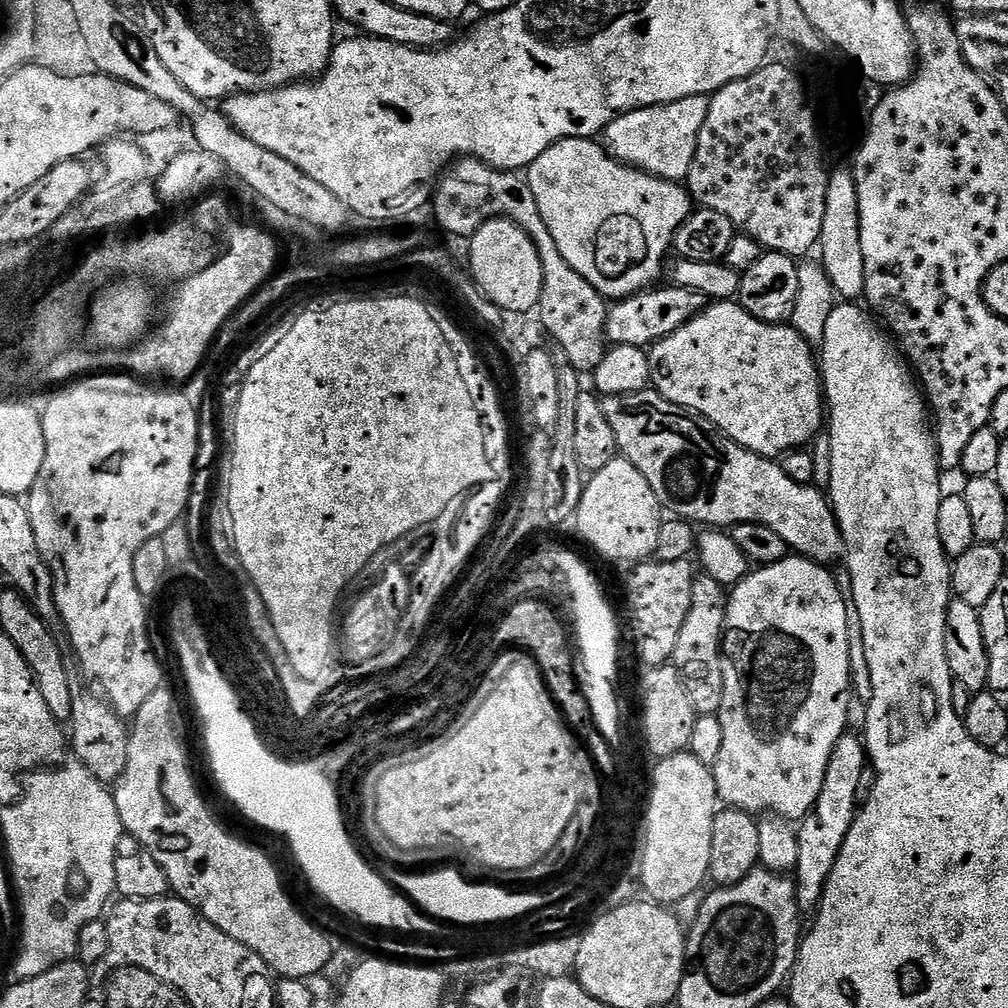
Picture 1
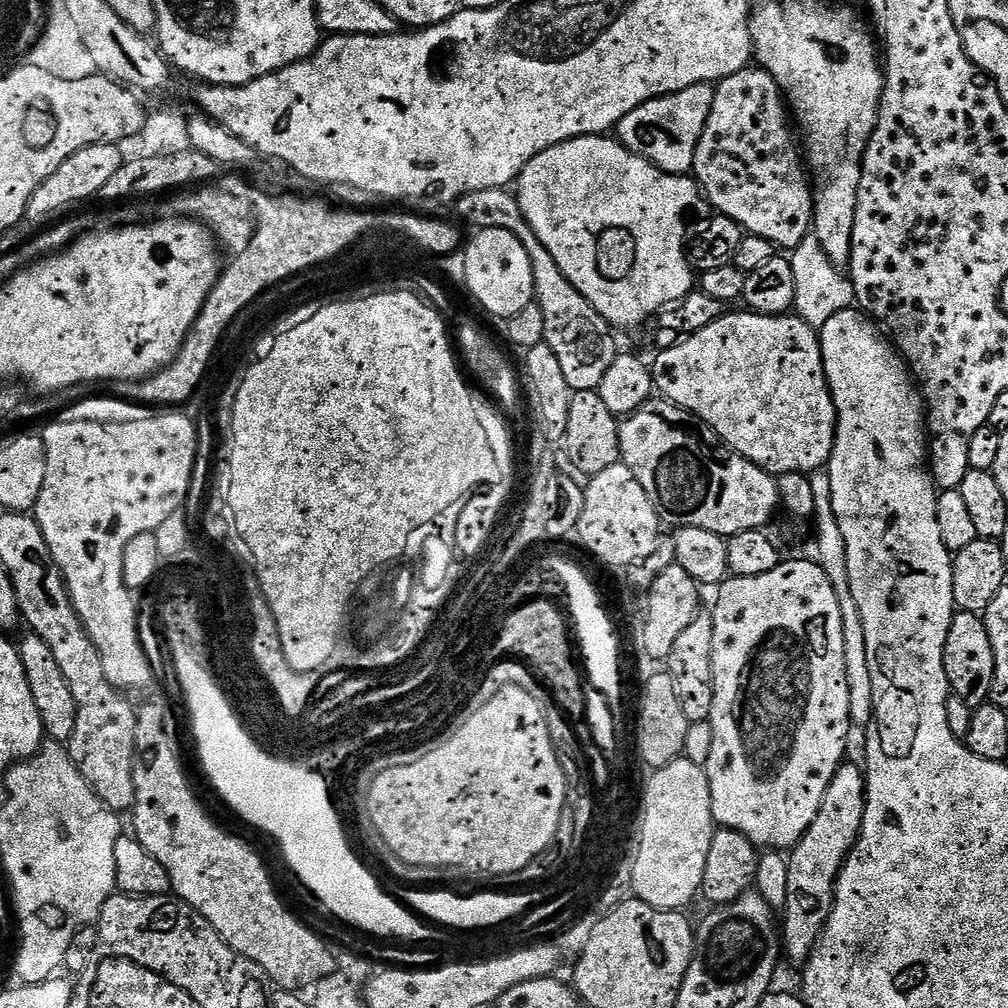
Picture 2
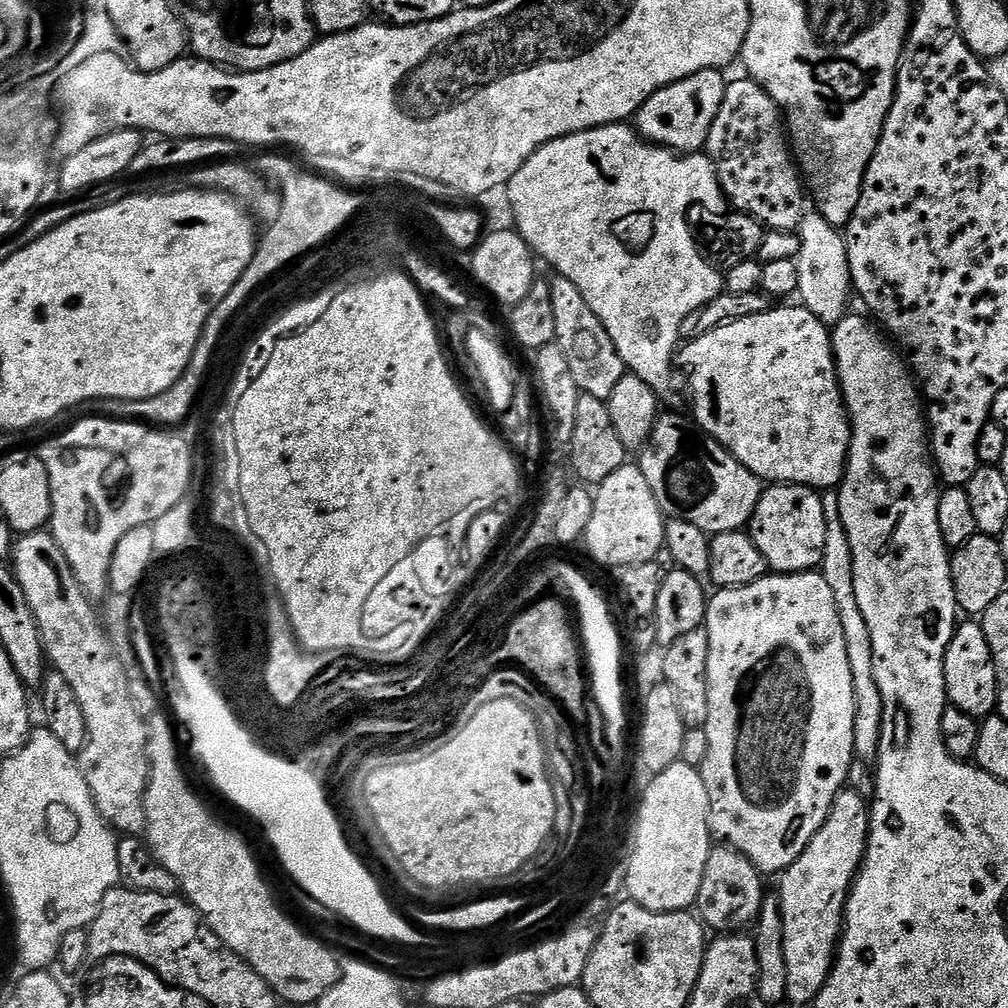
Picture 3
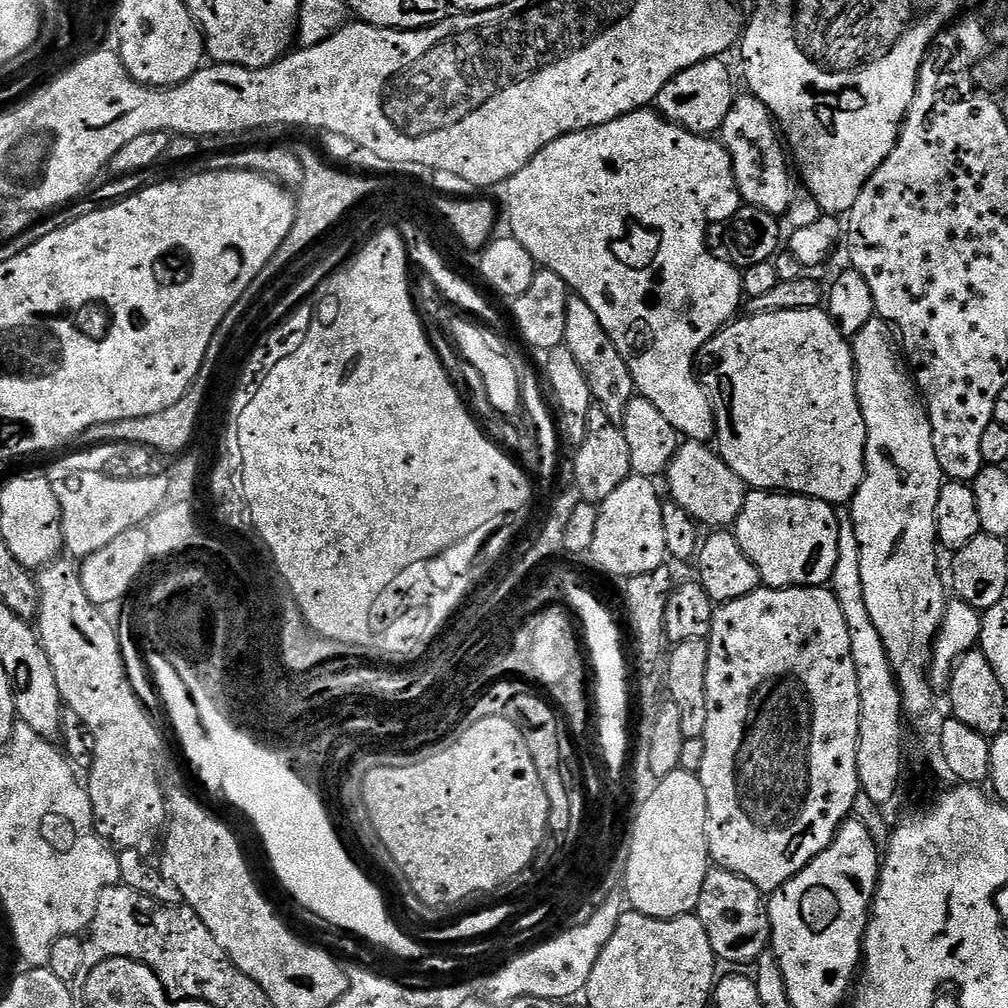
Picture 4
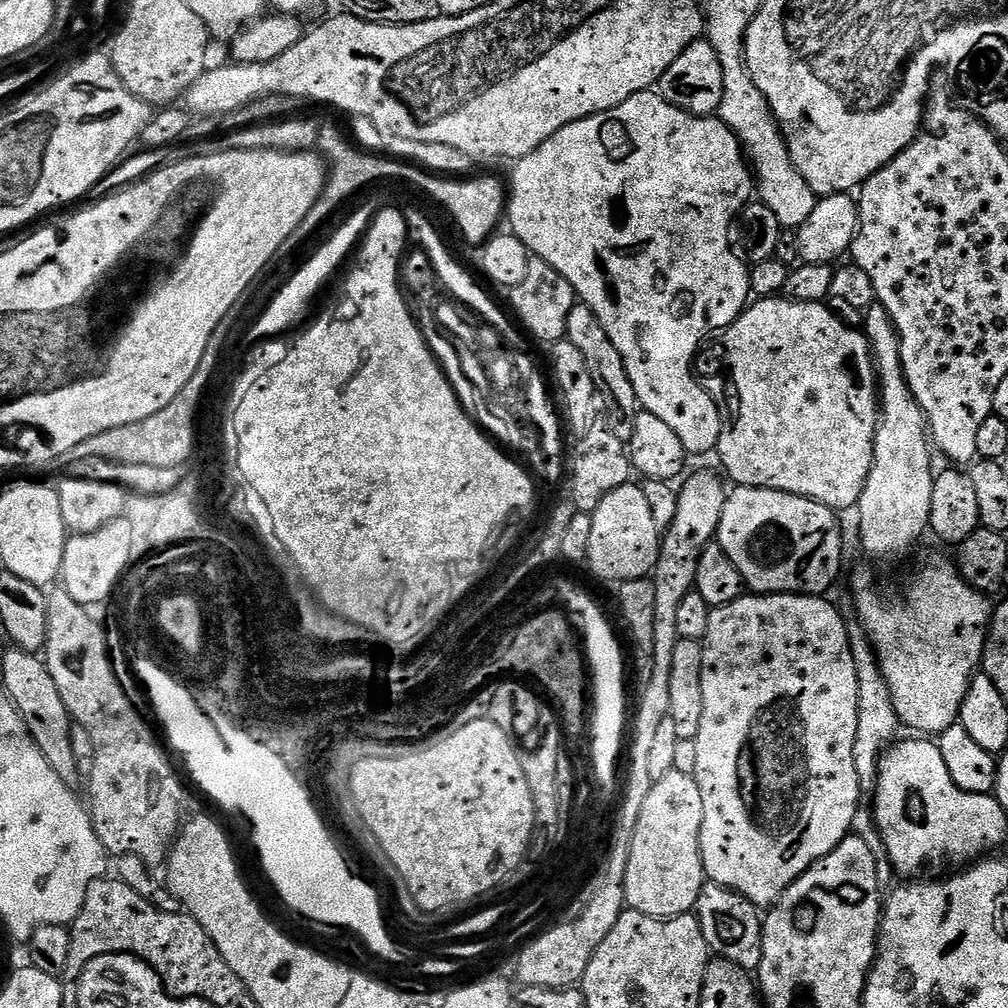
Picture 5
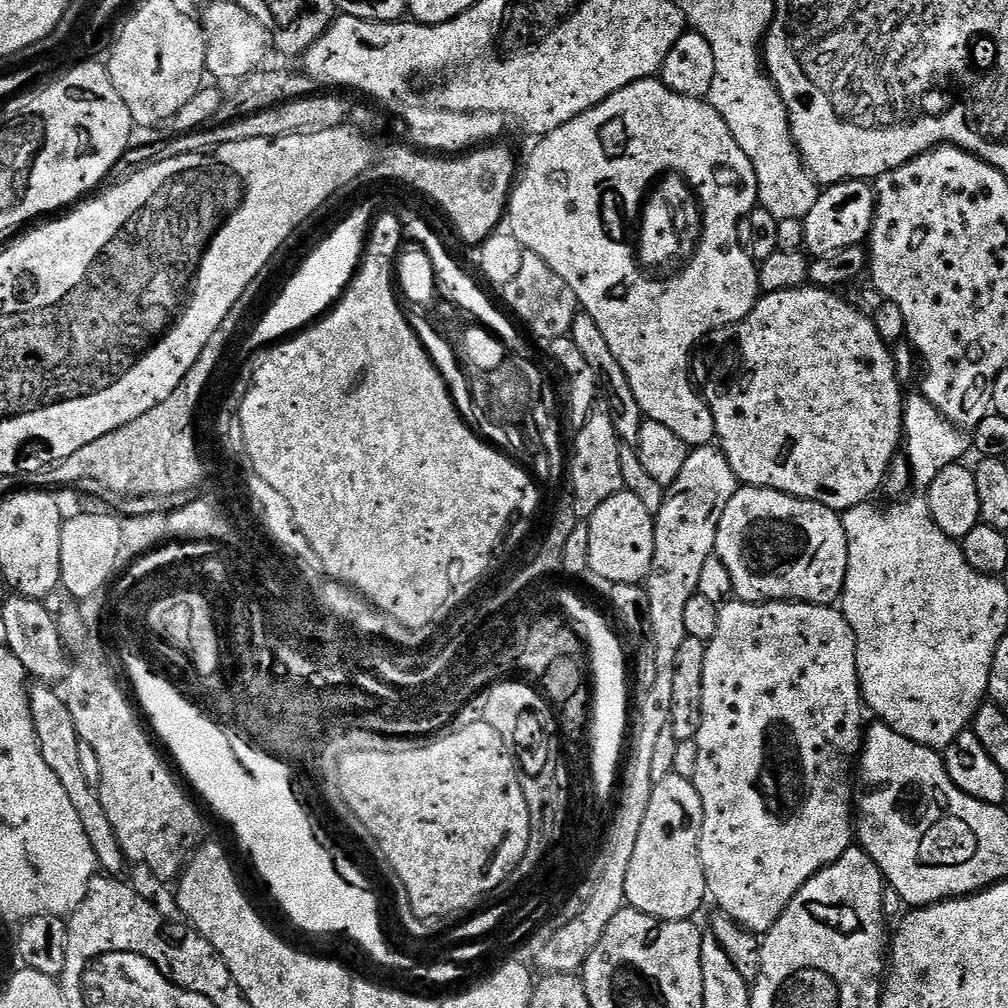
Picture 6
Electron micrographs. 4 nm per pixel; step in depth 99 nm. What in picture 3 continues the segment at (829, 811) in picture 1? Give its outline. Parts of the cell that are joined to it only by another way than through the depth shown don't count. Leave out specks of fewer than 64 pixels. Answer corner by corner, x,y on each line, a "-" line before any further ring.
851,790
839,792
822,830
814,834
803,854
779,877
778,895
784,919
782,938
786,954
786,1000
789,1005
811,1005
832,972
844,927
848,893
852,891
852,881
856,879
864,852
868,849
869,815
867,799
863,800

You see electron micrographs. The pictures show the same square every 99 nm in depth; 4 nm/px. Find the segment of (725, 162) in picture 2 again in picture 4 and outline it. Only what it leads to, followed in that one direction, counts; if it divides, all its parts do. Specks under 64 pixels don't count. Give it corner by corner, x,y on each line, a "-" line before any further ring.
737,95
733,99
730,114
726,114
722,122
718,139
730,154
734,182
738,186
741,201
747,207
761,208
780,218
787,213
794,199
794,176
790,171
790,160
786,155
781,133
768,113
767,106
754,95
743,95

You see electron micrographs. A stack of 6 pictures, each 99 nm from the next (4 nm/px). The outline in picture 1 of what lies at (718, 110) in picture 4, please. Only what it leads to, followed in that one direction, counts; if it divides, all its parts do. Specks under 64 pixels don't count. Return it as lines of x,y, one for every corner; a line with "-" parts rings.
691,96
617,116
602,133
608,155
629,168
647,172
649,176
657,176
661,180
687,181
690,162
694,162
694,150
698,146
698,134
702,134
702,126
706,126
708,101
707,96

